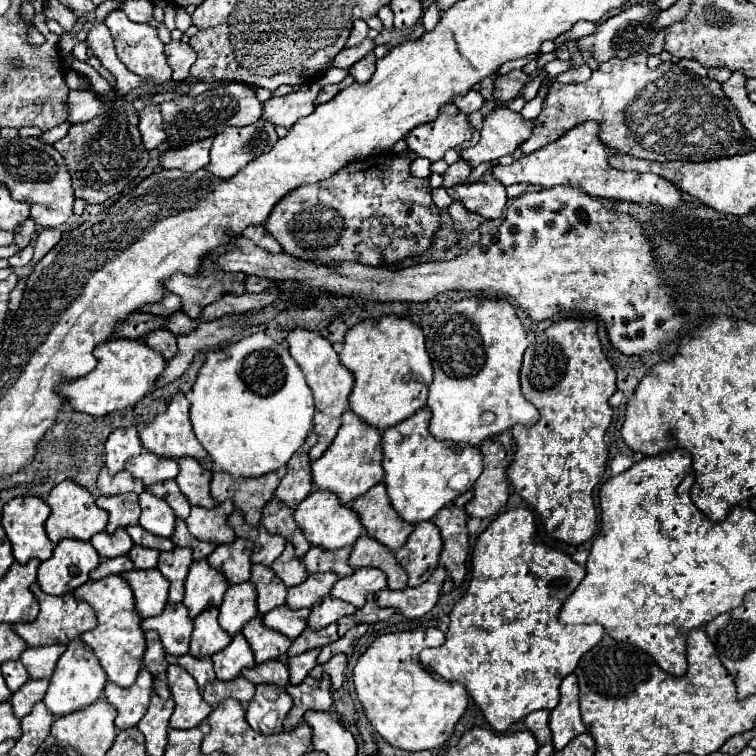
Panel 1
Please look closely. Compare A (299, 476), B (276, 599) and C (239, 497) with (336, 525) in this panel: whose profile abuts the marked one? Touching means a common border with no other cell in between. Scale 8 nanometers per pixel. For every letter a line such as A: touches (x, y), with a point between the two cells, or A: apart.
A: touches (304, 499)
B: apart
C: apart

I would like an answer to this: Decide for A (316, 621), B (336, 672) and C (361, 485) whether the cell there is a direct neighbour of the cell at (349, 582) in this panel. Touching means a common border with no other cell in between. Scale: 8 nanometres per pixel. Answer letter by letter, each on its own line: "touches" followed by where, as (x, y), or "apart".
A: touches (343, 601)
B: apart
C: apart

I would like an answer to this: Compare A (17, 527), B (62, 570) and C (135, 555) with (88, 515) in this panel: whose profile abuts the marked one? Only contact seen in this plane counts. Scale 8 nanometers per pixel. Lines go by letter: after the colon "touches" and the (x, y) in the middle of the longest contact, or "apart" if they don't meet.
A: touches (46, 521)
B: touches (72, 538)
C: apart

